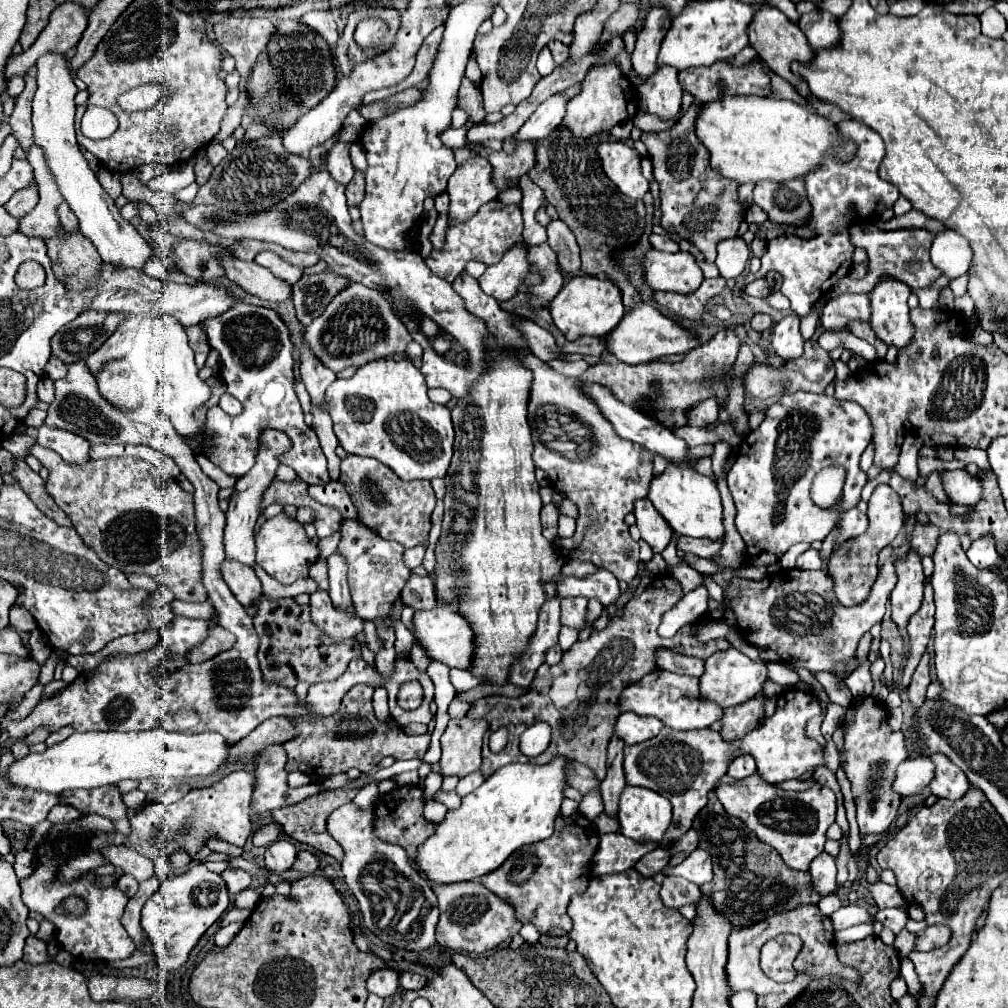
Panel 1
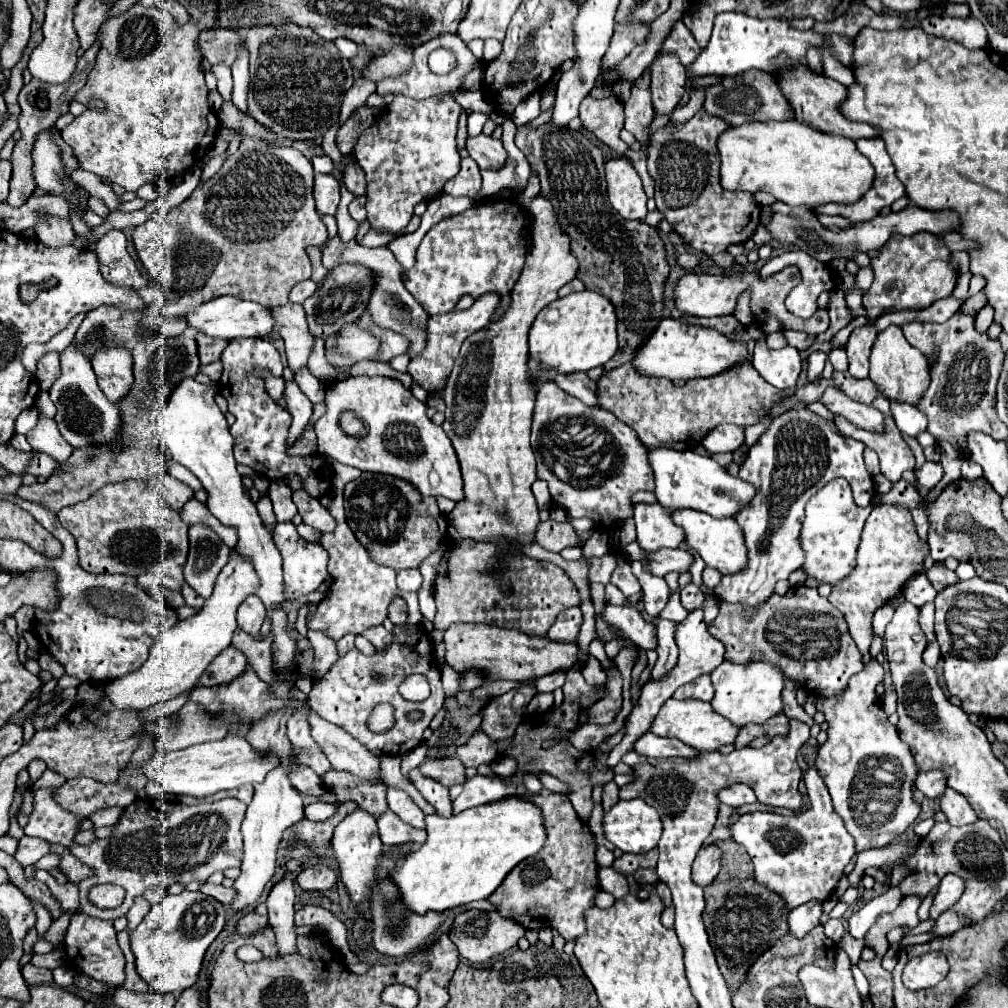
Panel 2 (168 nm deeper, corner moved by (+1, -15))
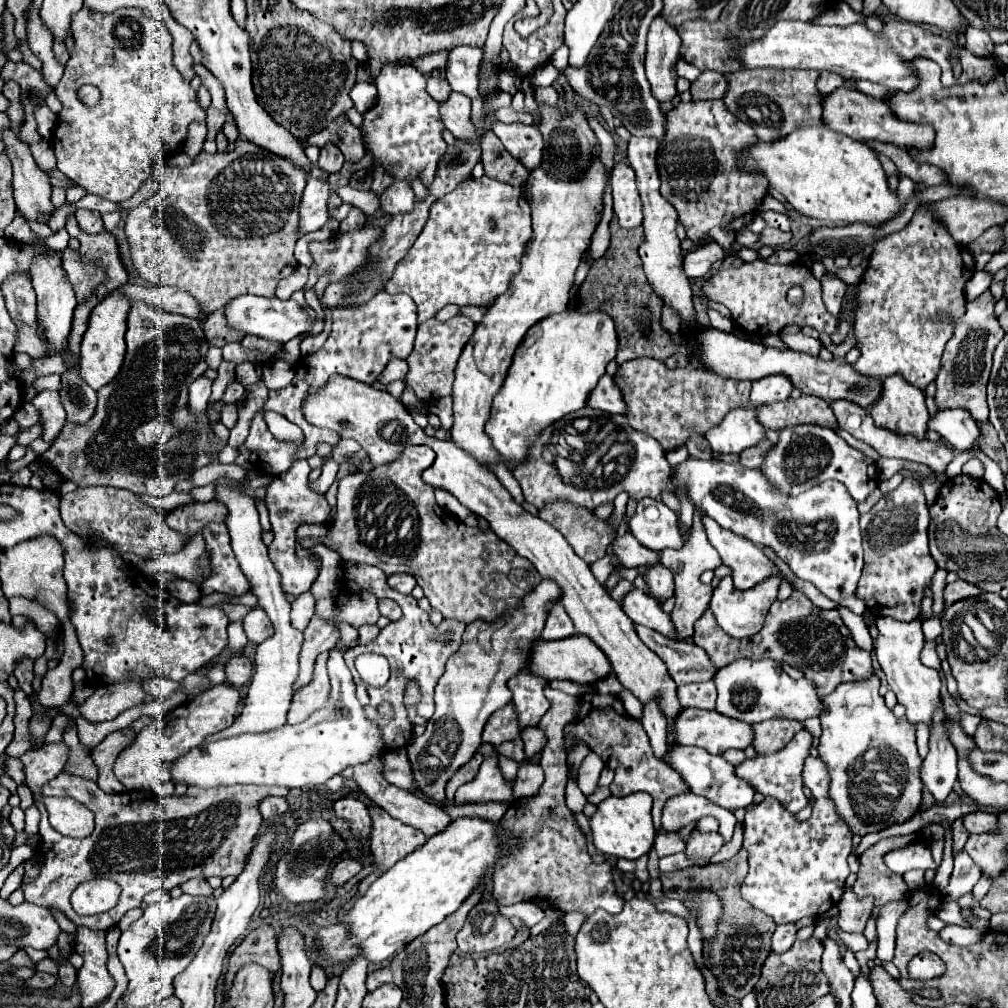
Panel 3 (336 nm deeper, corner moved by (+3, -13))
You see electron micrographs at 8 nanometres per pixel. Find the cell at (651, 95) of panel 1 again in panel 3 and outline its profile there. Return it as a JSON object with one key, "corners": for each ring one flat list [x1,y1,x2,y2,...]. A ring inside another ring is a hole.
{"corners":[[657,16,647,36,645,72,651,84,651,92,659,102,669,102,677,94,675,62,679,58,679,48,681,38,677,30,669,26,661,16]]}

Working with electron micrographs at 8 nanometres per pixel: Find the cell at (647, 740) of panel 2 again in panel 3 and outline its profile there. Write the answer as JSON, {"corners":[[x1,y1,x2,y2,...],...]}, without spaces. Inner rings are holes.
{"corners":[[671,744,671,746,667,746,667,752,663,754,663,760,685,778,685,782,689,784,693,794,705,796,707,800,711,800,713,804,717,804,721,808,739,810,739,808,747,808,753,802,755,790,747,782,737,778,733,774,733,764,725,762,720,755,709,754,707,750,695,748,695,746,683,746,683,744,673,746]]}

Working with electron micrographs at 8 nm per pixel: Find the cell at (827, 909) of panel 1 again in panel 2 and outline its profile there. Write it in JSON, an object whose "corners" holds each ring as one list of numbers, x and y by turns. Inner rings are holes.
{"corners":[[827,920,823,928,825,928,825,936,831,938,833,942,839,942,845,934,845,926,843,926,841,920]]}

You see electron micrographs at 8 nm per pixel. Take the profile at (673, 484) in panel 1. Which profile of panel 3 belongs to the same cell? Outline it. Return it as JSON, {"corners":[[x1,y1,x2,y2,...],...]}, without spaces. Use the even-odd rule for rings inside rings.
{"corners":[[701,516,701,520,709,544,719,552,723,564,731,568,731,578,739,590,747,590,775,572,775,564,761,546,735,532,723,530,709,516]]}

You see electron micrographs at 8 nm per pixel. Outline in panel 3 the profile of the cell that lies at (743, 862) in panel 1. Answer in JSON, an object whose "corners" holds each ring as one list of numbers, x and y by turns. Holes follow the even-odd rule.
{"corners":[[741,848,733,860,725,860,719,864,707,864,699,868,685,868,677,872,665,872,661,874,663,892,667,898,679,898,685,900,687,894,695,888,703,888,711,894,715,894,723,906,723,916,717,926,717,938,703,942,703,954,707,958,709,970,715,974,715,978,721,982,721,990,727,996,733,998,745,998,753,986,757,984,757,978,761,974,761,966,765,958,771,952,771,936,775,930,773,918,767,918,765,912,759,912,755,906,743,900,741,896,741,882,747,874,747,850]]}

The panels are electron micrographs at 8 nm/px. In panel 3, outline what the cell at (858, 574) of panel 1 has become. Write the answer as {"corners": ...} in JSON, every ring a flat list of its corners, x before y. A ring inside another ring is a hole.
{"corners":[[913,476,905,478,901,486,889,494,885,494,867,514,861,516,861,536,865,548,865,568,861,580,857,584,857,598,867,604,867,610,875,616,889,616,895,620,915,620,921,614,921,598,925,586,931,584,931,578,937,570,927,546,927,526,929,526,929,510,921,490,921,482]]}

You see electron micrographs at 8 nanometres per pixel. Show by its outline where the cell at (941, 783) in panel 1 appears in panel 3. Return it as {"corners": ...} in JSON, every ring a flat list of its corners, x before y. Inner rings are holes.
{"corners":[[969,812,965,816,961,816,963,820,963,826,969,830,969,832,989,832,989,830,997,830,997,814,993,812]]}

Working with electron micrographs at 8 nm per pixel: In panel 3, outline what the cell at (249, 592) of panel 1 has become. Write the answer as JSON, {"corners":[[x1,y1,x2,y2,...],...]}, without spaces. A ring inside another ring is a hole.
{"corners":[[259,606,251,608,249,614,243,618,243,630,245,630,249,642,255,642,255,644,263,642,265,638,269,638,269,634,273,634,269,618]]}

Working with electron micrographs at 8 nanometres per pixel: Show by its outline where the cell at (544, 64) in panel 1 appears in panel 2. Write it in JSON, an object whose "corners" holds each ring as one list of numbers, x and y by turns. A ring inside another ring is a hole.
{"corners":[[535,92,535,94,531,94,531,96,527,96,517,108,515,108,515,112,513,112,513,122,519,126,519,124,527,124,527,122,531,122,531,120,535,120,537,116,539,116,539,100,541,100,541,96]]}

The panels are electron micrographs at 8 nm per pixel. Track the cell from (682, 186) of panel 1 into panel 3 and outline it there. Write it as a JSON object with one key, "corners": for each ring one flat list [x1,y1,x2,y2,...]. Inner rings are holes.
{"corners":[[705,100,705,102,687,102,679,104,671,112,667,112,665,122,665,136,659,144,657,152,657,166,659,166,659,178,661,178,661,194,667,198,673,208,679,214,679,224,687,230,687,236,701,244,701,238,707,230,719,226,719,228,731,228,733,232,739,232,745,226,745,218,749,214,749,220,753,222,753,216,757,214,763,198,767,196,767,182,759,174,741,174,733,162,737,150,749,146,749,142,757,142,755,130,729,114,725,110,725,104,721,100]]}

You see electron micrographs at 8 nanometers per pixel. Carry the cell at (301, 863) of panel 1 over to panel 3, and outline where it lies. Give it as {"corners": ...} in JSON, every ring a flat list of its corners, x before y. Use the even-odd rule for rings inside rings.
{"corners":[[339,860,339,862,333,866,329,880,331,880,331,884,335,884,335,886,343,886,349,878,353,878,355,874,359,874,361,868,363,868,363,866,361,866,357,860]]}

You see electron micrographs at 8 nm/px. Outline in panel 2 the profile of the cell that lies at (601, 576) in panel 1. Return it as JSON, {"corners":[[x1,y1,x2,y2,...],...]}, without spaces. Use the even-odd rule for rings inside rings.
{"corners":[[607,604,605,612,601,616,609,624,617,626,635,644,639,644,639,648,643,648,643,650,655,650,657,648,657,632,655,632,653,624,645,622,643,616,635,608]]}

